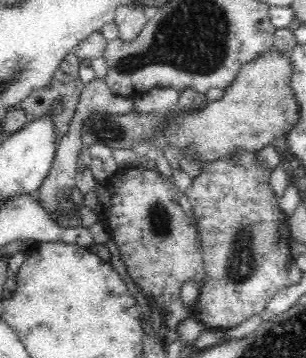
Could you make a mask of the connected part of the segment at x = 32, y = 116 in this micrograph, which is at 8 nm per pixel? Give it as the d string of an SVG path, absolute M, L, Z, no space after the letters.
M73 52L65 54L56 69L55 79L51 79L50 81L51 84L47 85L45 89L32 91L31 95L29 95L25 101L17 105L17 107L25 112L29 122L35 121L35 119L39 119L39 117L43 117L43 115L50 113L55 128L54 138L57 142L64 135L67 135L70 121L73 119L77 103L85 87L81 78L79 78L79 67L82 63L83 61Z

